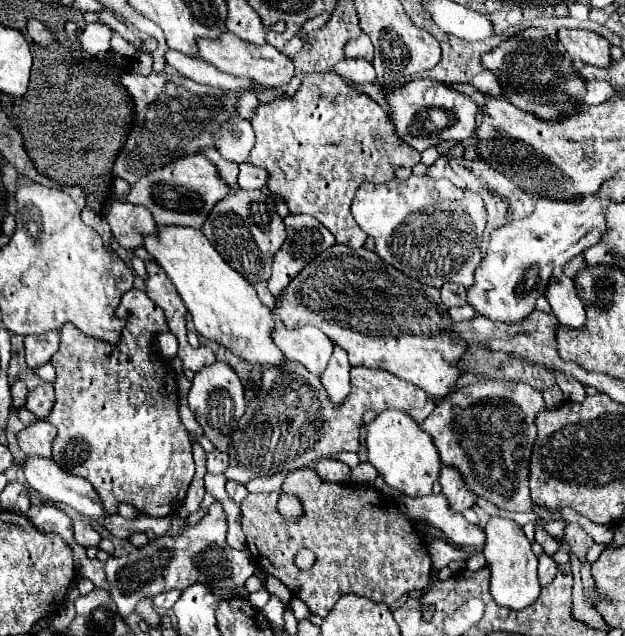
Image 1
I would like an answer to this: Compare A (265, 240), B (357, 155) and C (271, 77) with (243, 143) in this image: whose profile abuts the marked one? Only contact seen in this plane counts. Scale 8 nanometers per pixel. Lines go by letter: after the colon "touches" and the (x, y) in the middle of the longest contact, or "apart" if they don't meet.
A: apart
B: touches (254, 141)
C: apart

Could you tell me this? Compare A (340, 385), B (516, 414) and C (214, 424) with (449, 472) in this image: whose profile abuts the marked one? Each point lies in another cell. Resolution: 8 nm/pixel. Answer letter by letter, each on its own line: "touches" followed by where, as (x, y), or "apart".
A: apart
B: touches (462, 478)
C: apart

